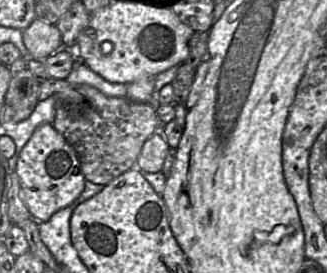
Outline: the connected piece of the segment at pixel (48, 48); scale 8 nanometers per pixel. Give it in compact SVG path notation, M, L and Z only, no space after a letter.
M36 18L22 30L23 42L30 58L44 60L63 47L57 26Z

